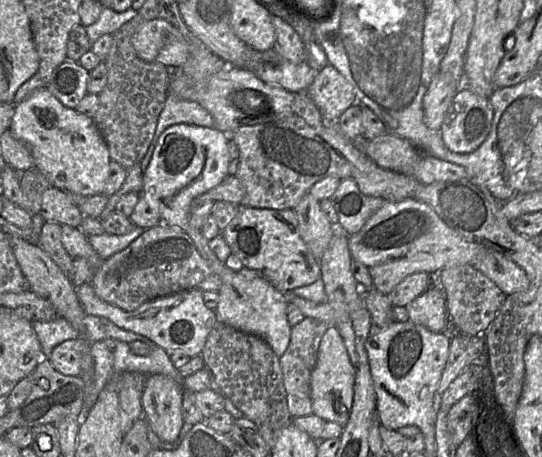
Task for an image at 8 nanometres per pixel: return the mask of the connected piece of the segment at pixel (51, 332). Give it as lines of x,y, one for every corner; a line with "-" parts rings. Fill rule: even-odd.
61,317
51,321
35,320
31,323
41,344
43,356
48,357
59,344
80,336
78,330

